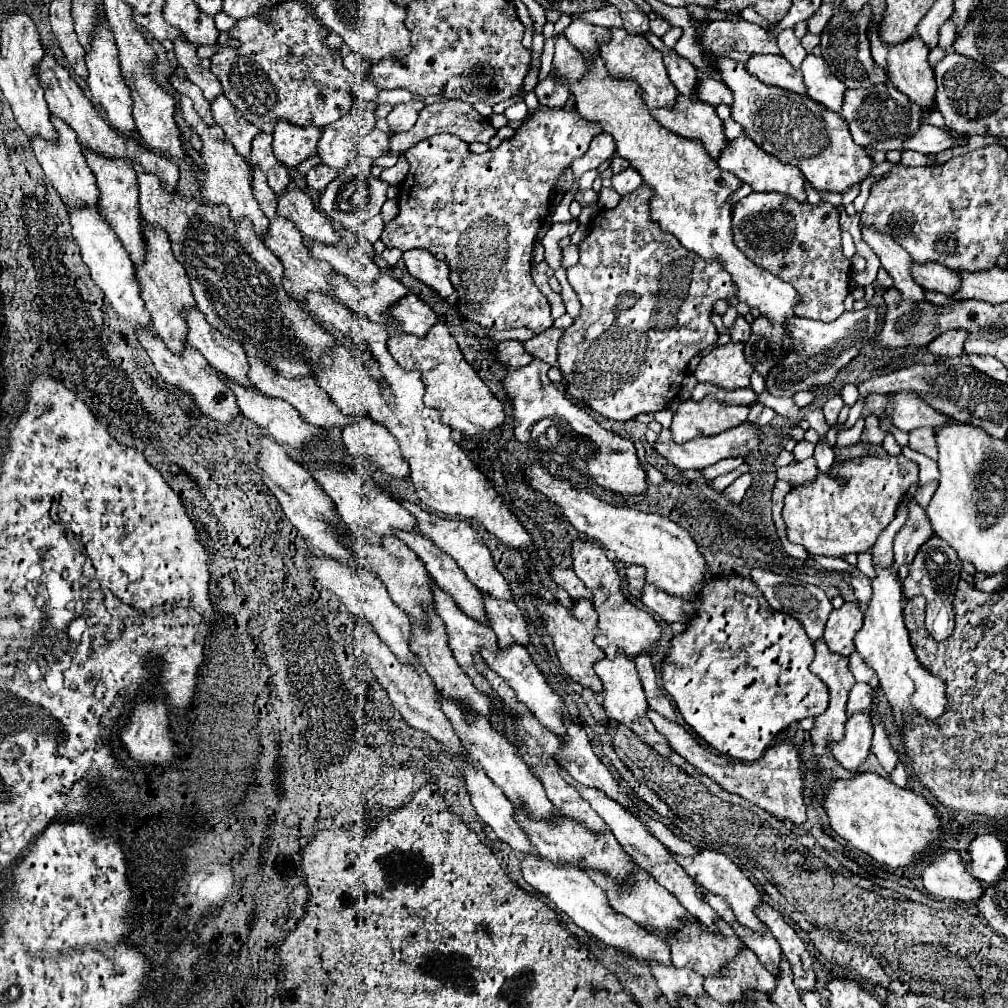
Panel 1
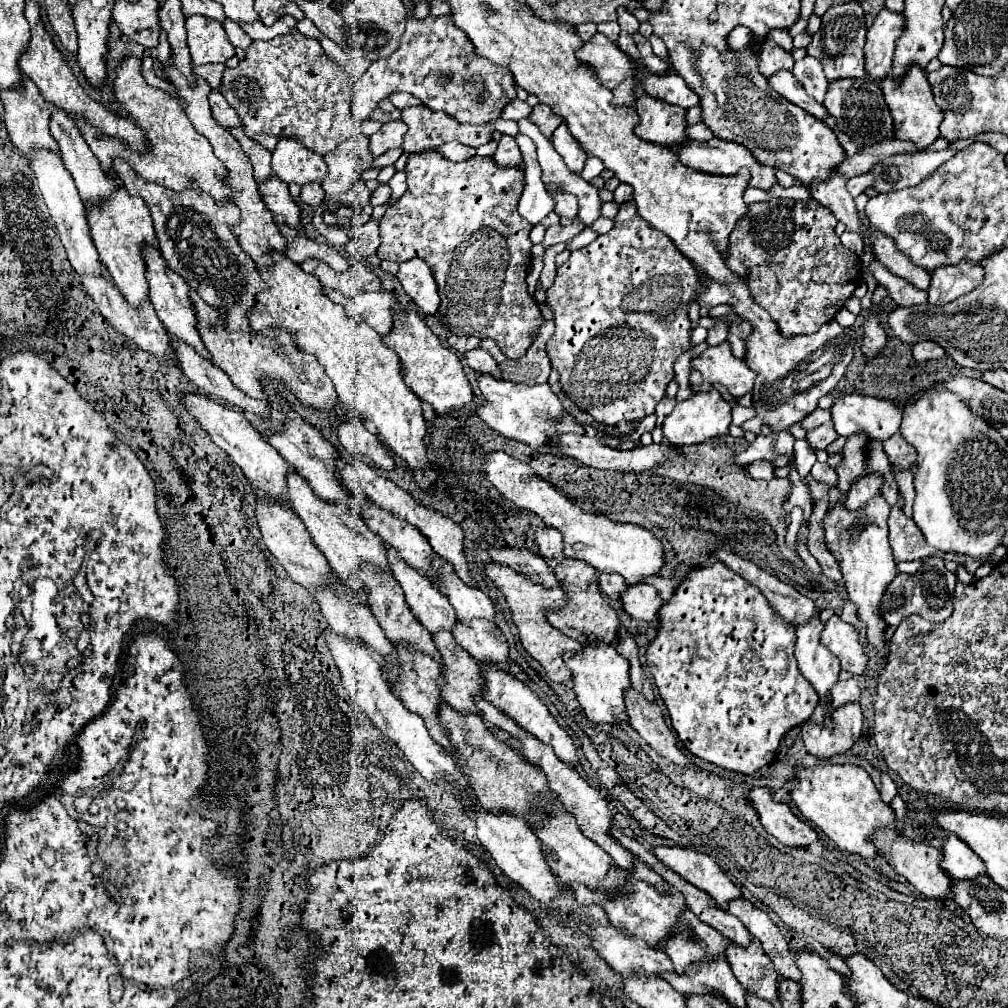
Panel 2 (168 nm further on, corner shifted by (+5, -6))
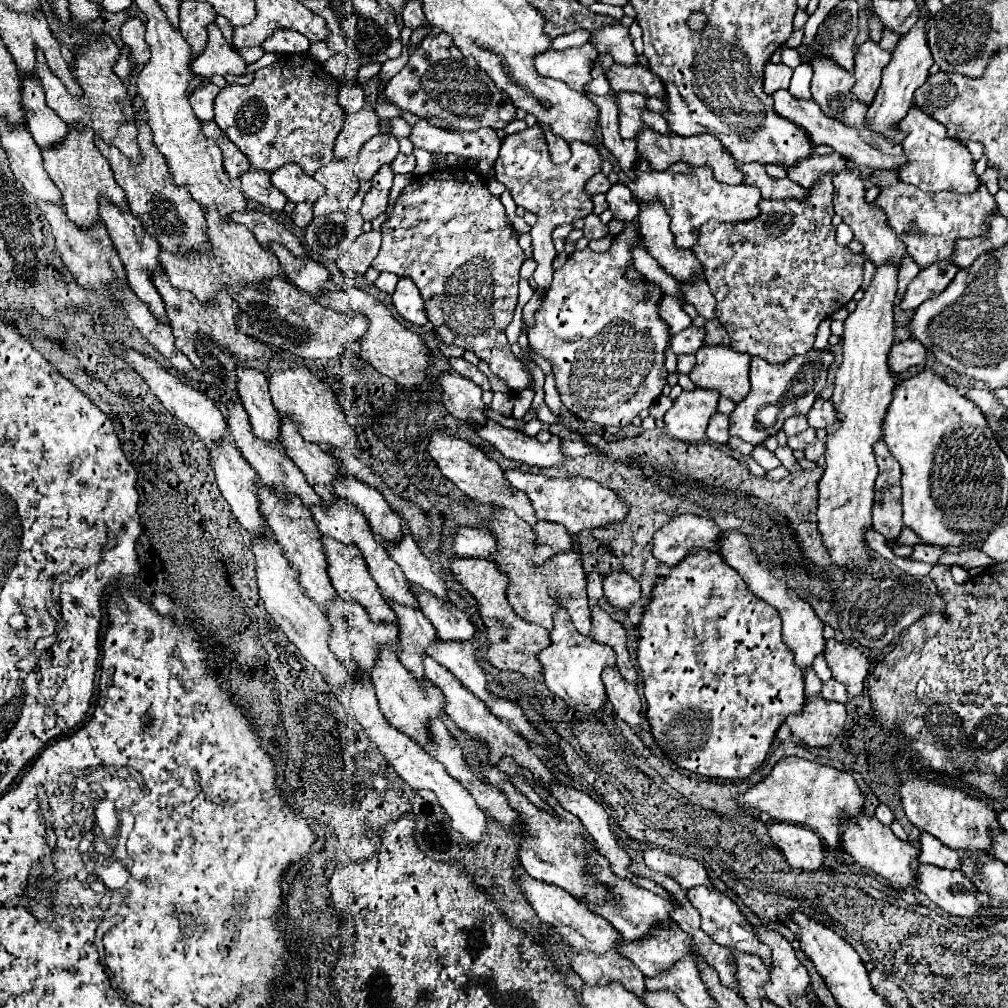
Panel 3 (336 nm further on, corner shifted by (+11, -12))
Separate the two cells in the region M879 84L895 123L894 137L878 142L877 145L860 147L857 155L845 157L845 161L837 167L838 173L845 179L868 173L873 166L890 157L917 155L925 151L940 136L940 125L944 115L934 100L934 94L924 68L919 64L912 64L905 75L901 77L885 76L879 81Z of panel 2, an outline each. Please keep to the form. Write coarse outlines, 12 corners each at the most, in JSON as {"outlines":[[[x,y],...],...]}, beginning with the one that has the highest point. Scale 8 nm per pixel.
{"outlines":[[[925,69],[879,84],[894,138],[925,151],[944,118]],[[893,137],[860,147],[837,167],[845,179],[890,157],[917,155],[916,142]]]}

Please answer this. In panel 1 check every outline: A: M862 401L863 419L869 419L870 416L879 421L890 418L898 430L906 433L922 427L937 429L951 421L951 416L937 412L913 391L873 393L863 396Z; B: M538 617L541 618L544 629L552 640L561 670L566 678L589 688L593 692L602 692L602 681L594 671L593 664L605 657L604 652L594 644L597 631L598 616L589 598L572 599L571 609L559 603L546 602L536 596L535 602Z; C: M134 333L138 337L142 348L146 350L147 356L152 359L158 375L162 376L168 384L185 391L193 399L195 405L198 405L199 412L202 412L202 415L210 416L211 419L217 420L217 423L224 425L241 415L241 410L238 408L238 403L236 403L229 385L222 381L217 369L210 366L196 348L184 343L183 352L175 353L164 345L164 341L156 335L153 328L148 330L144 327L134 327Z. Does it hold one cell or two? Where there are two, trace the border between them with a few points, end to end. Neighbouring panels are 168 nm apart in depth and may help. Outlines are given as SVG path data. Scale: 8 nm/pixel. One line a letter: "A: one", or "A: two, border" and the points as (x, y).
A: one
B: one
C: one

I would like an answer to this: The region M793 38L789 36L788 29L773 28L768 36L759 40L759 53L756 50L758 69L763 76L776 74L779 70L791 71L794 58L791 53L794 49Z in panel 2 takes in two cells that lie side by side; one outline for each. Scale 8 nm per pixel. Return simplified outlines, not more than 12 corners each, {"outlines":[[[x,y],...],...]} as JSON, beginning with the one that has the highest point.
{"outlines":[[[773,28],[768,32],[778,46],[786,52],[794,49],[788,29]],[[771,38],[759,40],[763,76],[791,71],[794,58]]]}

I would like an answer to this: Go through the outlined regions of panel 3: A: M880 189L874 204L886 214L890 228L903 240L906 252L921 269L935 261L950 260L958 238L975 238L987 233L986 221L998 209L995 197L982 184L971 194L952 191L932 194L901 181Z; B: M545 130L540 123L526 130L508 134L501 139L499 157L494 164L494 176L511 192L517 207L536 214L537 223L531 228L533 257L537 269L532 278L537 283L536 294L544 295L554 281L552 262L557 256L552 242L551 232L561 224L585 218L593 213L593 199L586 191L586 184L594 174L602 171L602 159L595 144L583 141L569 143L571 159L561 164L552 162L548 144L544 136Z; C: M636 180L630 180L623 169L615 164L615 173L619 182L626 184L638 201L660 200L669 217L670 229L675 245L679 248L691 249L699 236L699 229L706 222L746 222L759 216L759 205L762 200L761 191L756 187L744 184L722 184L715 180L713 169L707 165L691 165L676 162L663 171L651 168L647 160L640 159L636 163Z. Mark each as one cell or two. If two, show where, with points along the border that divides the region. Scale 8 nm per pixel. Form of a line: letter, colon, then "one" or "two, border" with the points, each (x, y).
A: one
B: one
C: one

